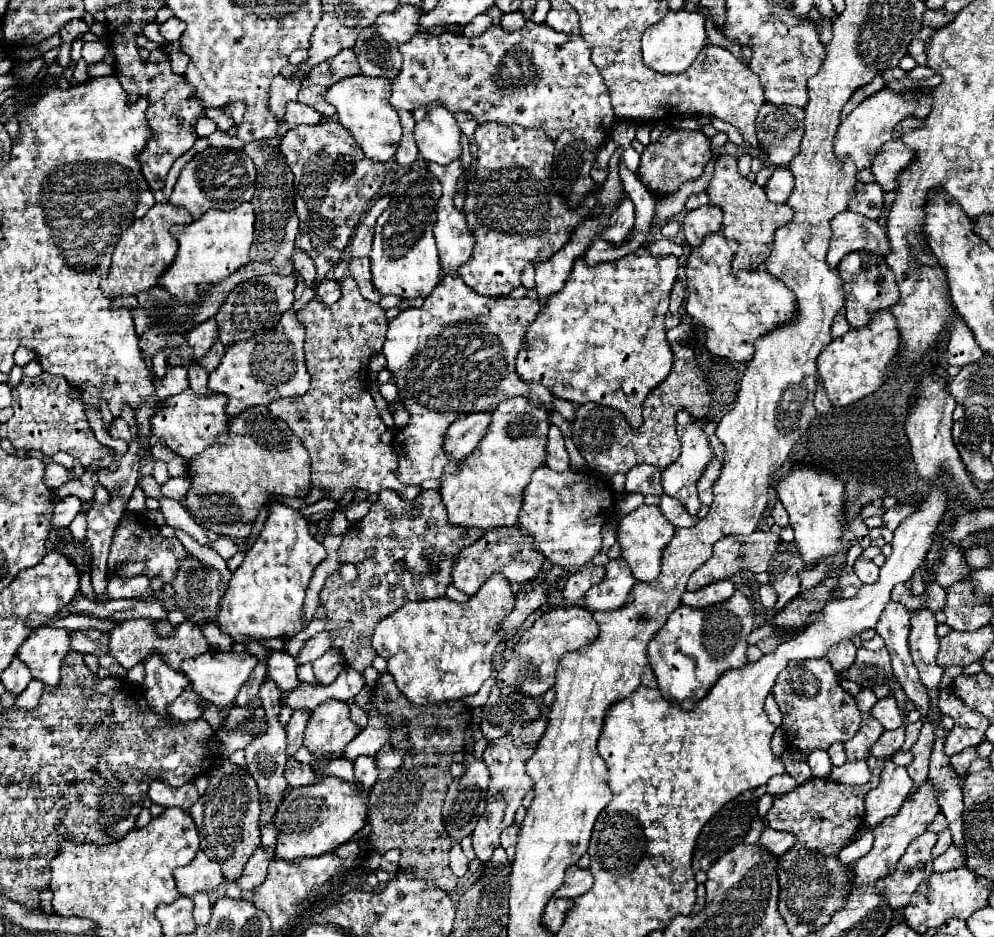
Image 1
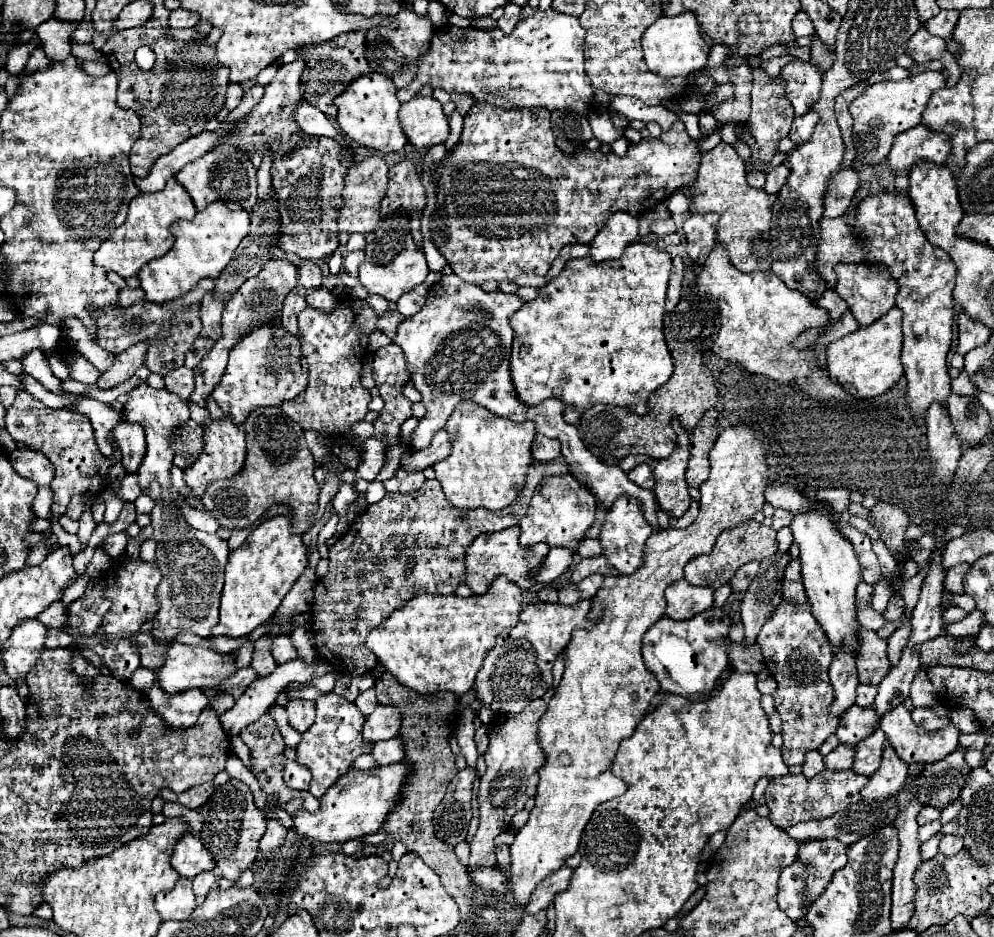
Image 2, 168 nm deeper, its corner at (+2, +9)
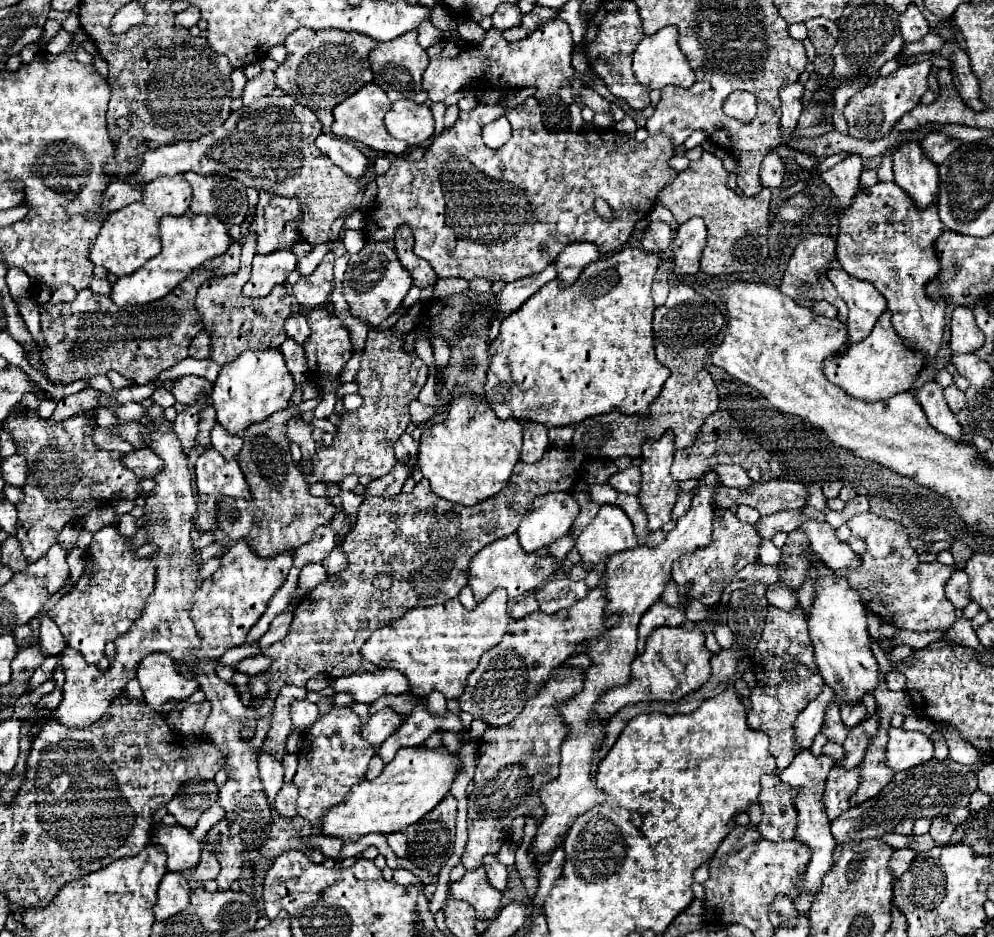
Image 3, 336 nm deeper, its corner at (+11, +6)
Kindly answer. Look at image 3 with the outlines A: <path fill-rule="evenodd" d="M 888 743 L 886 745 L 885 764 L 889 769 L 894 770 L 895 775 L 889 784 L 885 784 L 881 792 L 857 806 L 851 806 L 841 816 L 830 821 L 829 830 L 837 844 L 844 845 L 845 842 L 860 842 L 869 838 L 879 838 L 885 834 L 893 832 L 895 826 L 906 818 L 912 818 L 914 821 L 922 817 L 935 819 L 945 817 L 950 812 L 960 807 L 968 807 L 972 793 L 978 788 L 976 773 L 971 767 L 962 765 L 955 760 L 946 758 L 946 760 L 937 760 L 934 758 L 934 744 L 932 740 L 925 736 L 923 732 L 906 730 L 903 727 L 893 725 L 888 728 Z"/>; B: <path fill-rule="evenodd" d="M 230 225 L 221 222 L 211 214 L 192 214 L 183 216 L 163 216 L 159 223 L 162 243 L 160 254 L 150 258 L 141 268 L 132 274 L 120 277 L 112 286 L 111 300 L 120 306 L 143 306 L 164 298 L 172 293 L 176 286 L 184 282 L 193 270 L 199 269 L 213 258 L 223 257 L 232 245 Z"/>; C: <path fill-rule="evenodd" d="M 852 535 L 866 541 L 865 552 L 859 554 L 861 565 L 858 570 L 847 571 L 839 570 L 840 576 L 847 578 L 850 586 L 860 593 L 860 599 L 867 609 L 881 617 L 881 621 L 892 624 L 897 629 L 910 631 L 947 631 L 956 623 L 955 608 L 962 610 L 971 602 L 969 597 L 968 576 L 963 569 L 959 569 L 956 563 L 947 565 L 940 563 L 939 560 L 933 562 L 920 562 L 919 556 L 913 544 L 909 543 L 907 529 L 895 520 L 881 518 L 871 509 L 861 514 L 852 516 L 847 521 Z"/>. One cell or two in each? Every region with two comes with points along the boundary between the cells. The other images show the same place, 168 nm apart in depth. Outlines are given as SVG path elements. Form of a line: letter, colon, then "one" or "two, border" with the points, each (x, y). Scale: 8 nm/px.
A: two, border (933, 757), (914, 767), (895, 773)
B: one
C: two, border (959, 569), (943, 586), (944, 595), (955, 607)

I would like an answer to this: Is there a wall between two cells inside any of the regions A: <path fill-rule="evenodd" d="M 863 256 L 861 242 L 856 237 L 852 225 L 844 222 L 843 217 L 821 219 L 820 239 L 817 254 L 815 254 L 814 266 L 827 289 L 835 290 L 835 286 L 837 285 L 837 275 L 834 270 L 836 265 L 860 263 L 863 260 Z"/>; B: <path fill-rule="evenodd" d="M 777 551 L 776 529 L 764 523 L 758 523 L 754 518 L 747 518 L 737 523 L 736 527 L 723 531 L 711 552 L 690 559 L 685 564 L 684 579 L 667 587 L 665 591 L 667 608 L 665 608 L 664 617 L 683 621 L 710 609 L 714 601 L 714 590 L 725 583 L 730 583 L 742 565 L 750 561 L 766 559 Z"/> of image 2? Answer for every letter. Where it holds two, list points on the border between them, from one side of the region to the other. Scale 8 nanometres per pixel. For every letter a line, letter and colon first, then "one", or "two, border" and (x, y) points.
A: one
B: two, border (684, 577), (690, 584), (711, 586), (714, 589)

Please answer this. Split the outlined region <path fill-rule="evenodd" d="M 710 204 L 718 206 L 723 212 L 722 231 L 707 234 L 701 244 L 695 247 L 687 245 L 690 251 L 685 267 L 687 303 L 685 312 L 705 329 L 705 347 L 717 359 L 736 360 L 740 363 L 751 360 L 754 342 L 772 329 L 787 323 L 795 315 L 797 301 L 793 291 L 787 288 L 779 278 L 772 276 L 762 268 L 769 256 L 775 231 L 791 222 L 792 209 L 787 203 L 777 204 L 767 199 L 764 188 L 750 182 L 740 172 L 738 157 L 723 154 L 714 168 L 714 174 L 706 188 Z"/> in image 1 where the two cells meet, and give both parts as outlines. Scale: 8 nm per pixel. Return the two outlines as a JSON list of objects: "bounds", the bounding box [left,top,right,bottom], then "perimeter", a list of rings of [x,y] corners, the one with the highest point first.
[{"bounds":[706,154,792,270],"perimeter":[[[723,154],[714,168],[714,174],[706,188],[710,204],[718,206],[723,212],[722,233],[725,238],[737,240],[738,248],[732,260],[734,270],[762,268],[769,256],[775,231],[791,222],[792,209],[787,203],[777,204],[767,199],[764,188],[750,182],[740,172],[738,157]]]},{"bounds":[684,232,797,363],"perimeter":[[[711,232],[701,244],[686,247],[690,253],[684,266],[688,293],[685,312],[704,327],[707,351],[717,359],[740,363],[751,360],[755,340],[795,315],[797,301],[793,291],[764,268],[734,270],[732,260],[738,242],[725,238],[722,232]]]}]

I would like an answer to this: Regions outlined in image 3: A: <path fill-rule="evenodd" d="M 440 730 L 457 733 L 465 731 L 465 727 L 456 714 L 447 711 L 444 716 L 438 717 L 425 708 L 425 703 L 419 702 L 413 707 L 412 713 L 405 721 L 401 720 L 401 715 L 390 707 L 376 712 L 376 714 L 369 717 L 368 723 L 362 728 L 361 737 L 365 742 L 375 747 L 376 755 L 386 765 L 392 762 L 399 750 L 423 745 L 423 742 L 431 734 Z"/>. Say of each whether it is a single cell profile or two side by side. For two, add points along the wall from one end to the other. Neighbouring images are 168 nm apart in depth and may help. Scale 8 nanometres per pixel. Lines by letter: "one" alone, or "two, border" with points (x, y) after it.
A: two, border (403, 721), (384, 741), (375, 747)

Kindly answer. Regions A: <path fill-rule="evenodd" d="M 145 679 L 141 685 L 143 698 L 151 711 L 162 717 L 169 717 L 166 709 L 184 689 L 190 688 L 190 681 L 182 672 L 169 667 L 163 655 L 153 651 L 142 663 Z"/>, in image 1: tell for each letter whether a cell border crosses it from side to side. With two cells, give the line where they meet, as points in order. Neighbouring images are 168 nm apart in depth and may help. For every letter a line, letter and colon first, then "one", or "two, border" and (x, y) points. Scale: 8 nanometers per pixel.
A: one

